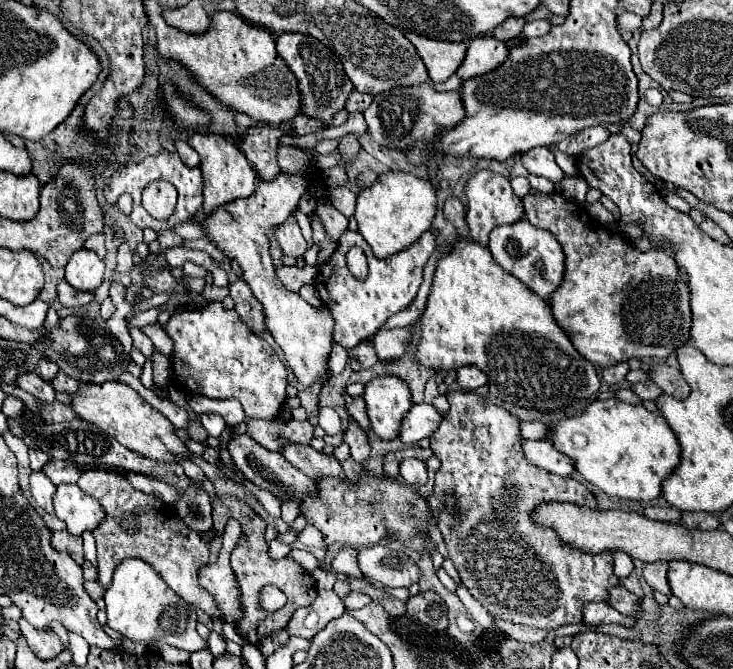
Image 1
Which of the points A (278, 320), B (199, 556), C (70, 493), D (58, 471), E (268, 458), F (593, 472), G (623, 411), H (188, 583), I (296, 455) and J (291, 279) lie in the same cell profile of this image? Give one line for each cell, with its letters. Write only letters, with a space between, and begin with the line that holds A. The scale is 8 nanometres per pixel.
A
B H
C
D
E
F G
I
J

